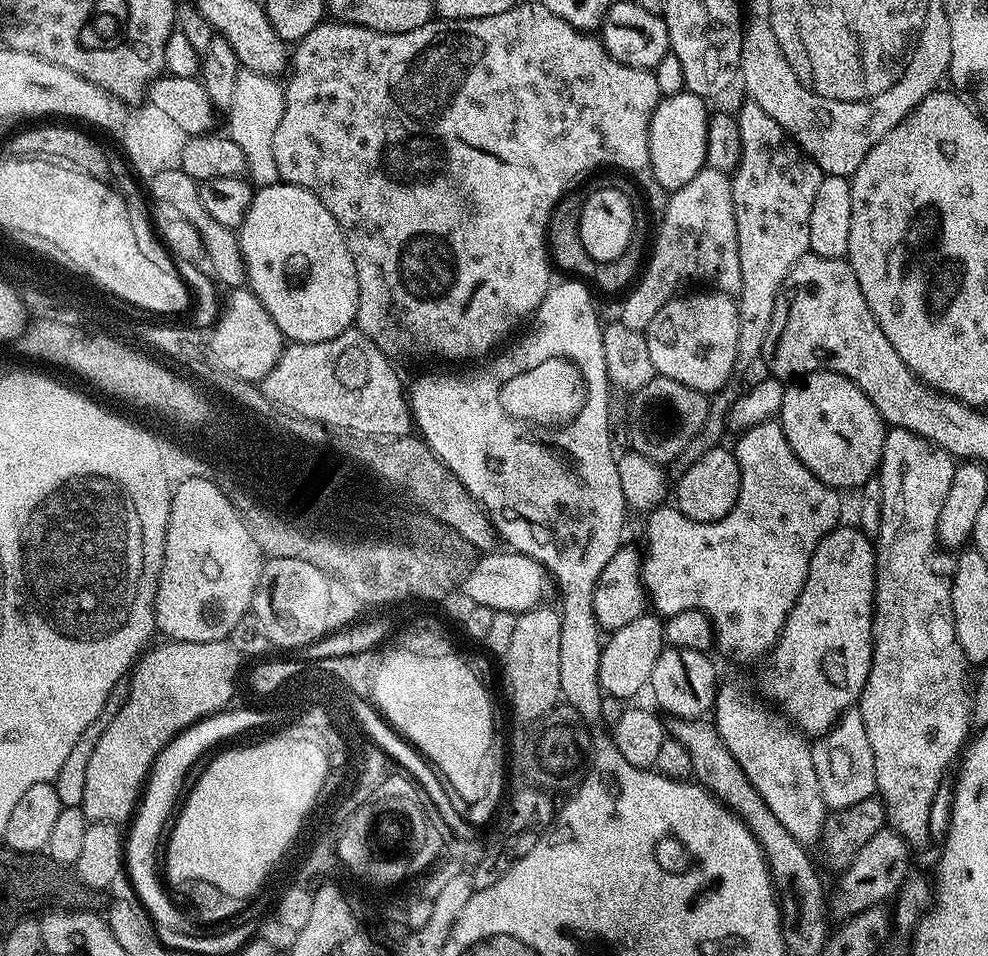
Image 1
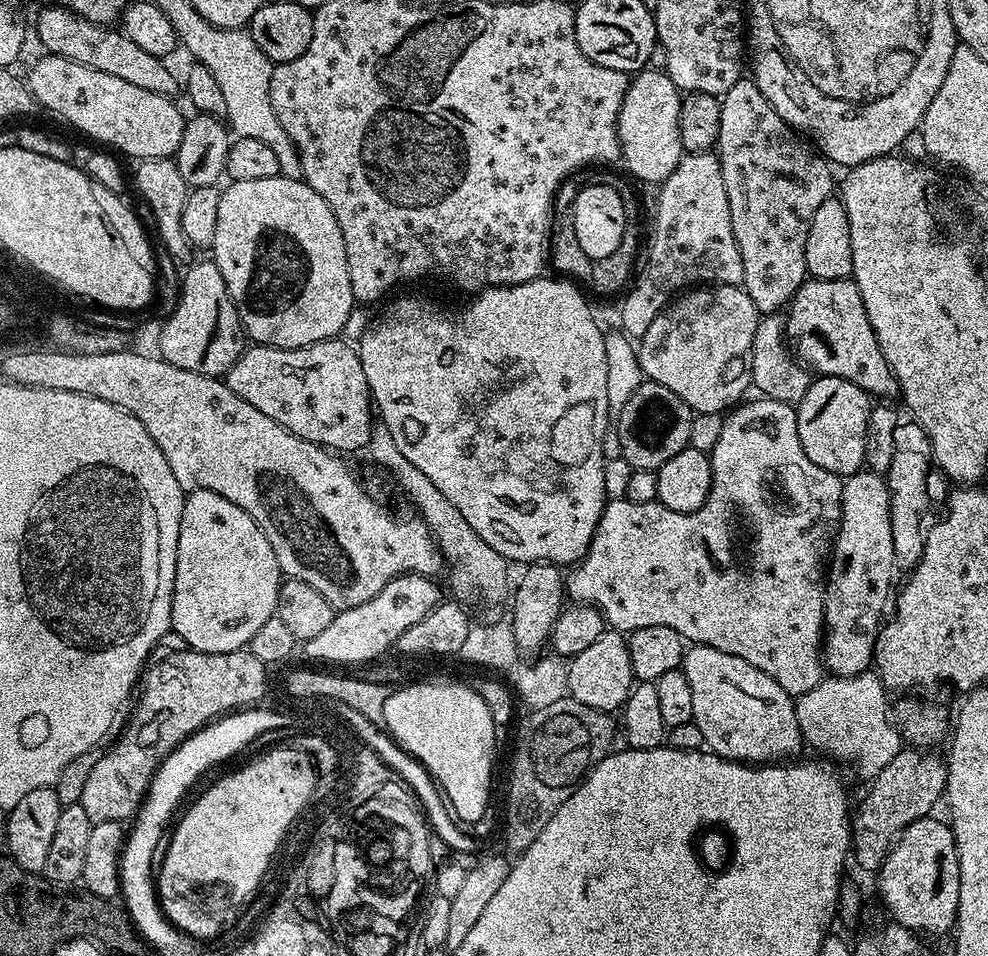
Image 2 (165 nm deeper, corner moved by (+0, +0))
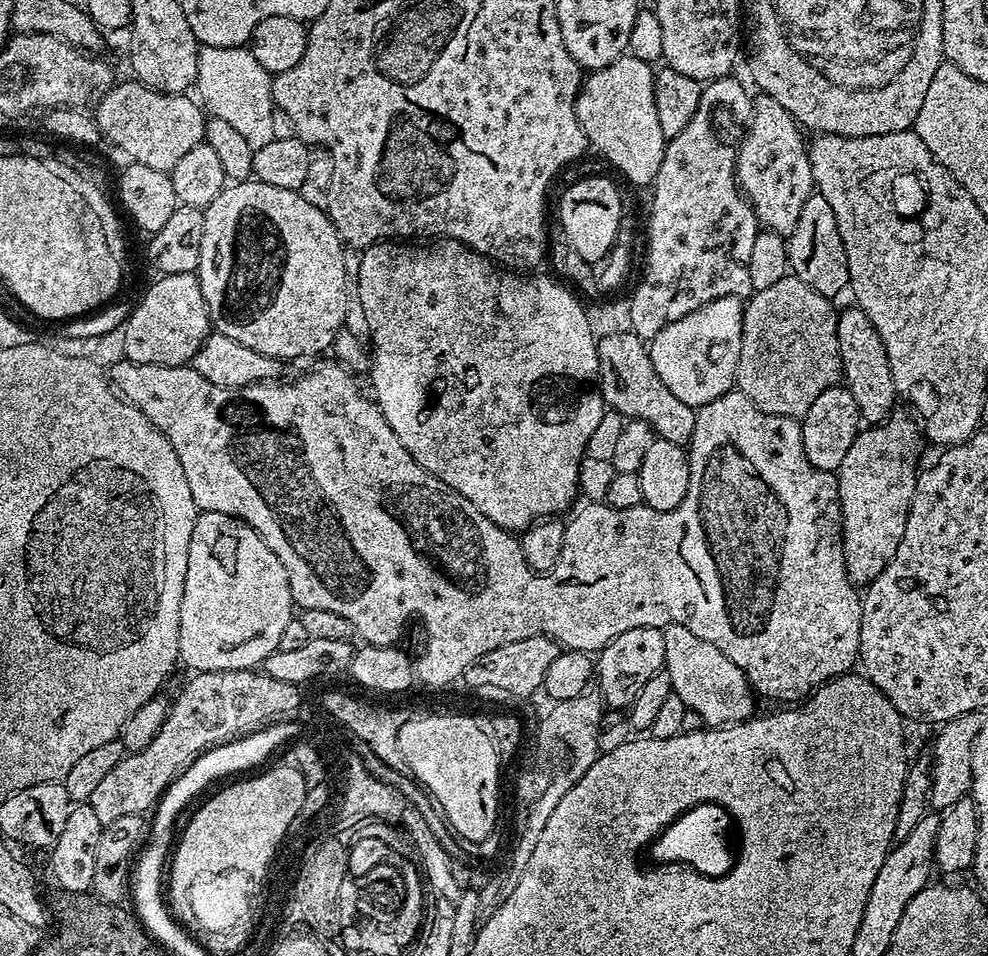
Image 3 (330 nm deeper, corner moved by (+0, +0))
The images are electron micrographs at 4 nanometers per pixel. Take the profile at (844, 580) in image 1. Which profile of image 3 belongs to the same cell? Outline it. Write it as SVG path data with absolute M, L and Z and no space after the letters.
M893 415L883 424L865 427L835 473L840 491L840 515L844 522L846 574L853 585L867 586L894 558L916 489L916 459L920 456L922 432L915 419Z

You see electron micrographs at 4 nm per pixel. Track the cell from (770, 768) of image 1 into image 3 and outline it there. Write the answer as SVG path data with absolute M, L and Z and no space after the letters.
M667 624L662 631L666 642L664 668L670 674L673 693L682 698L688 710L700 714L709 728L723 728L752 719L757 711L757 697L746 674L742 674L742 670L718 650L718 646L710 646L710 642L686 630L686 626Z

